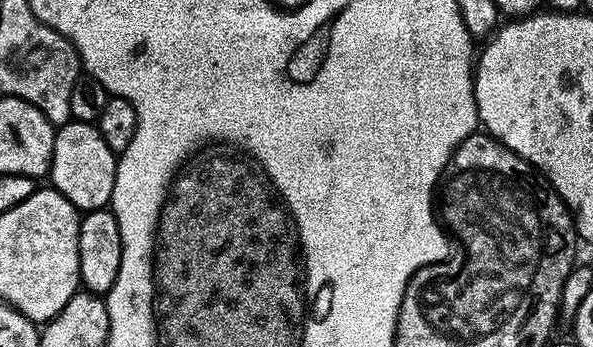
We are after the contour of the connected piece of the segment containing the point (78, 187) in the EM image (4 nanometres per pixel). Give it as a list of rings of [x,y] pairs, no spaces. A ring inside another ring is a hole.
[[[72,121],[59,126],[56,134],[50,174],[51,188],[61,193],[81,214],[107,210],[112,204],[114,183],[118,179],[117,164],[117,154],[113,153],[106,139],[102,139],[99,128],[95,124],[87,121]]]

